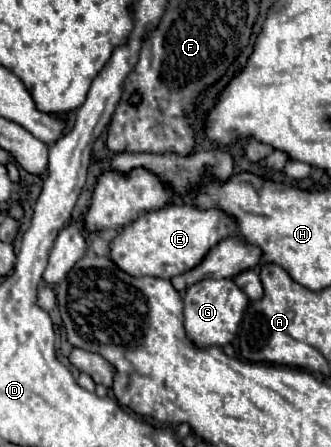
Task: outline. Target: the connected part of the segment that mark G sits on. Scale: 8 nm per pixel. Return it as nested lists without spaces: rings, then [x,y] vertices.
[[[206,278],[192,284],[184,296],[184,328],[190,342],[194,342],[194,346],[198,348],[226,346],[236,336],[246,306],[248,306],[246,294],[230,278],[224,280]]]

